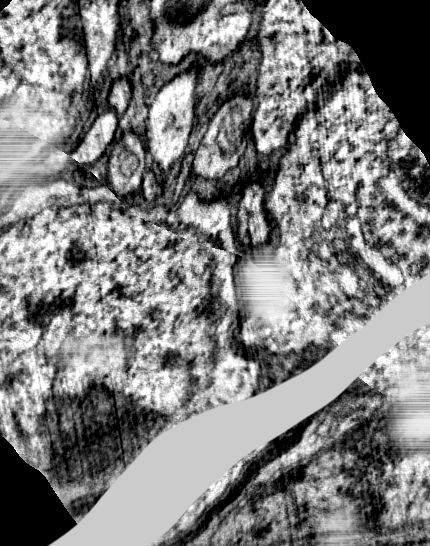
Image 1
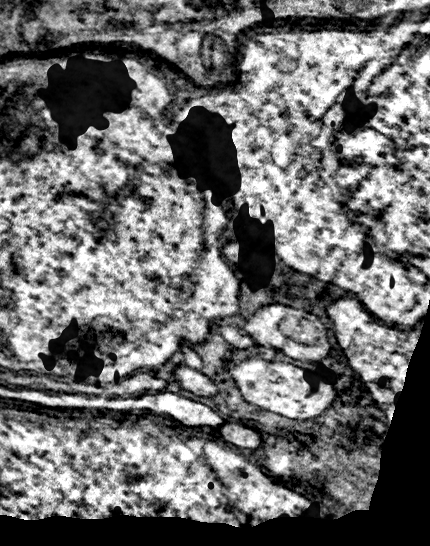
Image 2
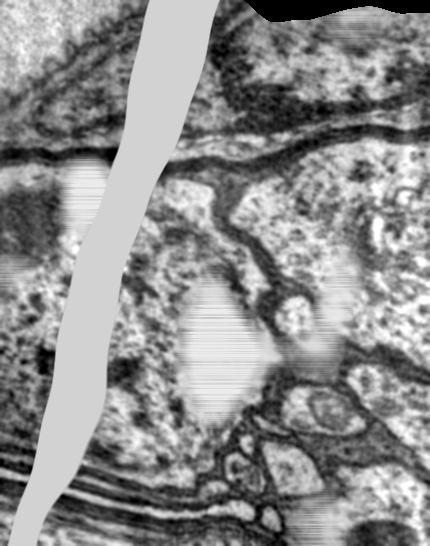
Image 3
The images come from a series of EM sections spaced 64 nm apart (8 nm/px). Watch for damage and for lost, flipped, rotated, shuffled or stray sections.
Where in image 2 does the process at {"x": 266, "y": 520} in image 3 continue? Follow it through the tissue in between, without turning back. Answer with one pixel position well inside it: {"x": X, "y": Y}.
{"x": 244, "y": 438}

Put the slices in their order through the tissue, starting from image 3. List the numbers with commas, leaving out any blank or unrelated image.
3, 1, 2

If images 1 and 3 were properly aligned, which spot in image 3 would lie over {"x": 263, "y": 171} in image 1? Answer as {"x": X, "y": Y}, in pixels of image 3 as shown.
{"x": 345, "y": 363}

